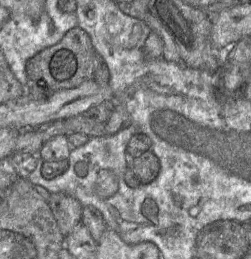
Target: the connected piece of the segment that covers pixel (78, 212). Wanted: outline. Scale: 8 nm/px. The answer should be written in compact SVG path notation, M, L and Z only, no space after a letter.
M52 193L48 205L64 237L81 224L83 206L74 197L65 193Z

